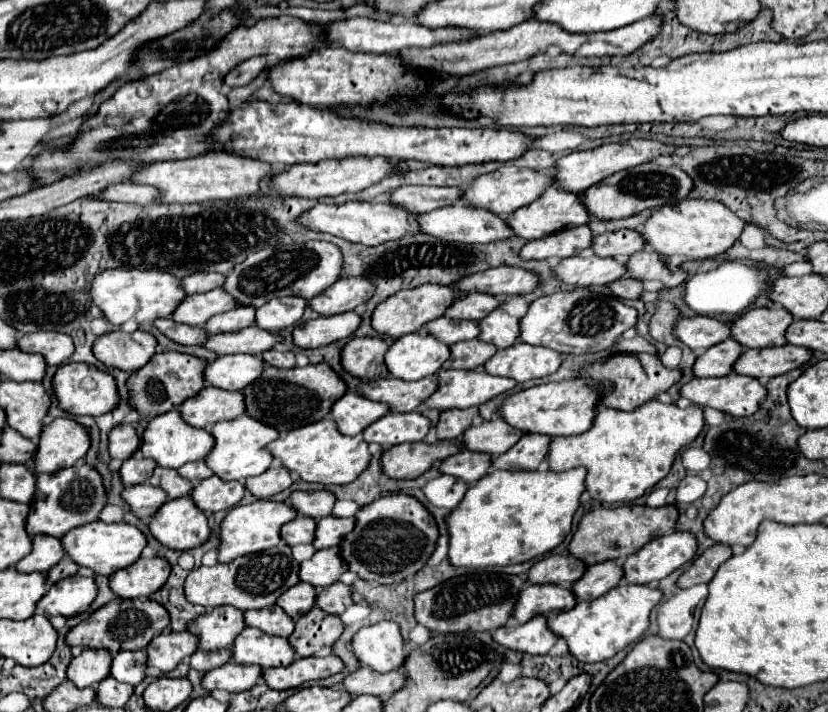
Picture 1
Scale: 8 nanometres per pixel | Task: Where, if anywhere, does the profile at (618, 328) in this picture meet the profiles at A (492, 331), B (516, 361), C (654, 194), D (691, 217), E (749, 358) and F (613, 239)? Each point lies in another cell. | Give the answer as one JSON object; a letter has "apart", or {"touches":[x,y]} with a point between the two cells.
{"A":{"touches":[519,330]},"B":{"touches":[541,346]},"C":"apart","D":"apart","E":"apart","F":"apart"}

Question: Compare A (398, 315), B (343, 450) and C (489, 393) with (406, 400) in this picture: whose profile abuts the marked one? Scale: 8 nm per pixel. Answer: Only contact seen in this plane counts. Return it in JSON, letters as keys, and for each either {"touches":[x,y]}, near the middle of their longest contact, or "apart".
{"A":"apart","B":"apart","C":{"touches":[434,390]}}

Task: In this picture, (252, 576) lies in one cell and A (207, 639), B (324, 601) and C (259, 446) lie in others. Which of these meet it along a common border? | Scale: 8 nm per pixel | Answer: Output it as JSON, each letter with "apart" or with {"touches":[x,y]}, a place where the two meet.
{"A":{"touches":[227,604]},"B":"apart","C":"apart"}

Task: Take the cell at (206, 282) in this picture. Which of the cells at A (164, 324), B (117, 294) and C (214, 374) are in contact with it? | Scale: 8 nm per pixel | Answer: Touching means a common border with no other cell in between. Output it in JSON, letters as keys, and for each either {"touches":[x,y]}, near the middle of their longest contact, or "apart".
{"A":"apart","B":{"touches":[182,287]},"C":"apart"}

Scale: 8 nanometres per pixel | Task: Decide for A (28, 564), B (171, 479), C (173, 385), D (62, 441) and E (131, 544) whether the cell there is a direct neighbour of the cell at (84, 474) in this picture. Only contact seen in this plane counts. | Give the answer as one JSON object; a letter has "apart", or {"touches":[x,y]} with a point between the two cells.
{"A":{"touches":[47,534]},"B":"apart","C":"apart","D":{"touches":[60,468]},"E":{"touches":[79,526]}}

